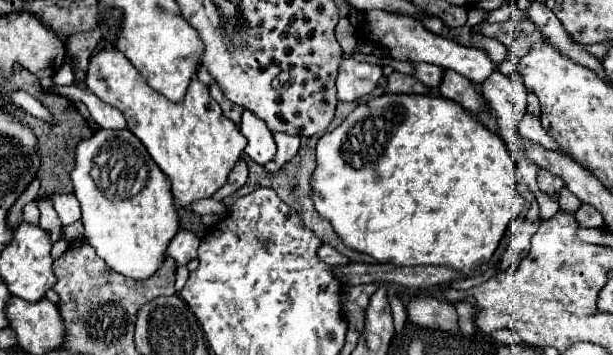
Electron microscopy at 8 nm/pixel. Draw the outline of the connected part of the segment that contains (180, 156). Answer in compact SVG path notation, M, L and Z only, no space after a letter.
M107 46L89 58L85 84L103 102L123 112L127 128L169 176L173 196L183 208L189 208L195 200L211 198L227 182L231 168L247 146L239 126L223 116L221 106L209 96L209 88L197 78L193 78L181 102L171 102L153 90L121 52Z

